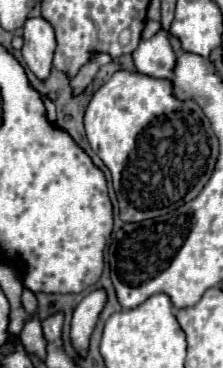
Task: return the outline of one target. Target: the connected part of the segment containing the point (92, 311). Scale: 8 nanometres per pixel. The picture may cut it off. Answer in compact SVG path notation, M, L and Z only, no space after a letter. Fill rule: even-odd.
M96 288L88 296L84 296L82 302L74 308L70 322L70 342L74 352L84 352L84 348L88 348L88 340L96 328L100 312L104 310L104 304L104 288Z

